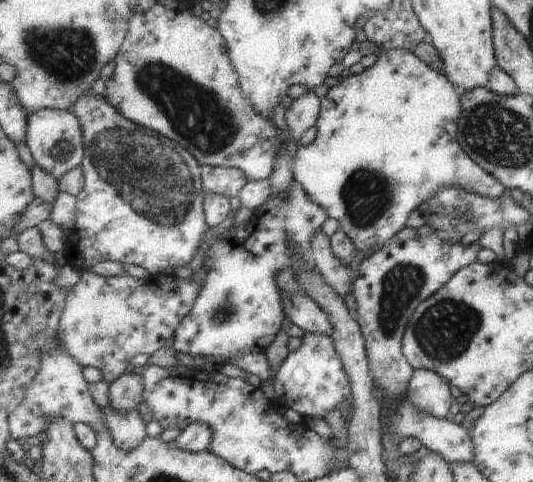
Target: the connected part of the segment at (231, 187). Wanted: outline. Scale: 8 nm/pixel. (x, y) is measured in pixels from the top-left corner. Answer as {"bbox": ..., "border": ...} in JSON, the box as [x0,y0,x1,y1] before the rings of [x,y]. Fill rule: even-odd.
{"bbox":[203,165,250,198],"border":[[[203,165],[203,185],[206,191],[232,198],[239,196],[250,182],[247,174],[237,168],[211,167]]]}

